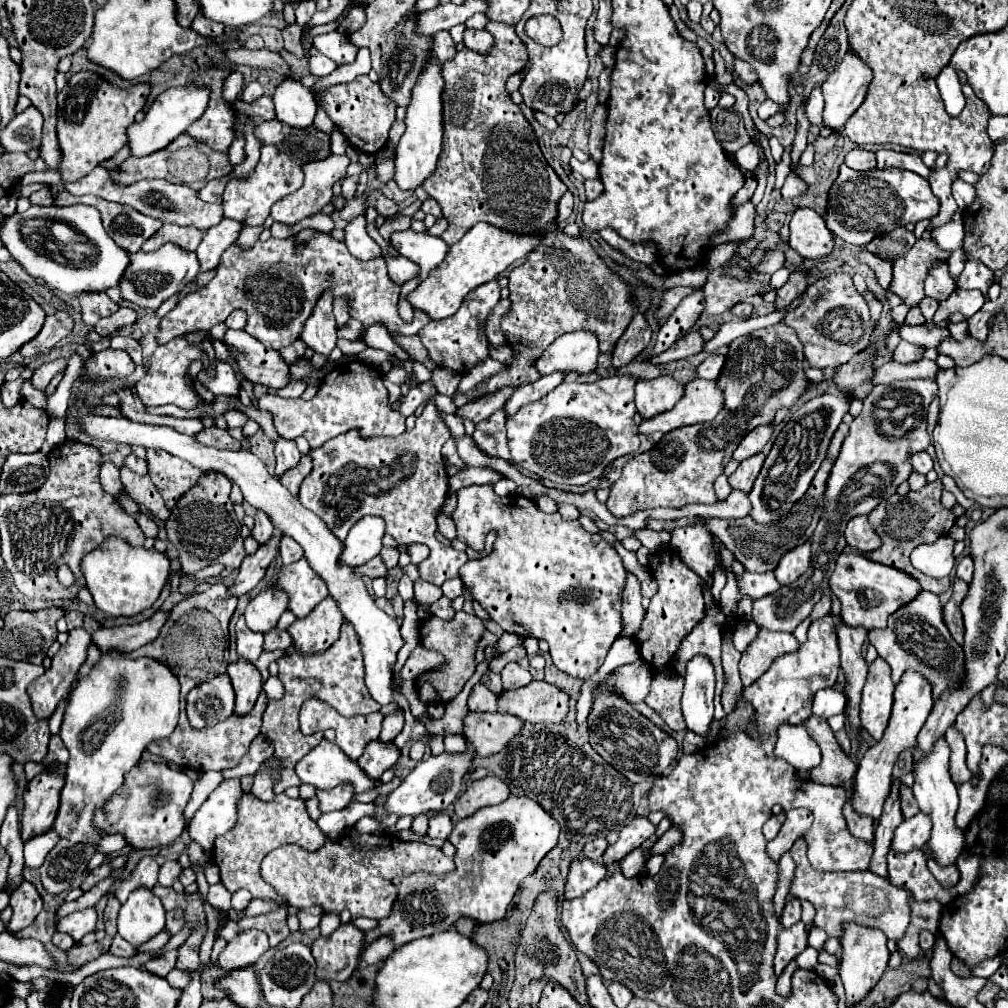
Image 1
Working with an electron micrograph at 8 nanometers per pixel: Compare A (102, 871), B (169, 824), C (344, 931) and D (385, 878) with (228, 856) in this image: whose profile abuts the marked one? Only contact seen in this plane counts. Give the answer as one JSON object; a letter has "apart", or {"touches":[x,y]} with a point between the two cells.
{"A":"apart","B":"apart","C":"apart","D":{"touches":[275,849]}}

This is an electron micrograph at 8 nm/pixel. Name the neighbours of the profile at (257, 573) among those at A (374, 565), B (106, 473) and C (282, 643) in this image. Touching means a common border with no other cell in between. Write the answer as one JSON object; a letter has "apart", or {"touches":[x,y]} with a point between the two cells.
{"A":"apart","B":"apart","C":"apart"}

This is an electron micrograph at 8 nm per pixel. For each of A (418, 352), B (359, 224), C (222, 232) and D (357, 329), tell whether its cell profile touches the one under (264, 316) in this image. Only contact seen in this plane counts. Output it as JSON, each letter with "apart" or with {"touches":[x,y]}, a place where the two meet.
{"A":{"touches":[404,335]},"B":{"touches":[357,257]},"C":{"touches":[223,251]},"D":{"touches":[359,321]}}

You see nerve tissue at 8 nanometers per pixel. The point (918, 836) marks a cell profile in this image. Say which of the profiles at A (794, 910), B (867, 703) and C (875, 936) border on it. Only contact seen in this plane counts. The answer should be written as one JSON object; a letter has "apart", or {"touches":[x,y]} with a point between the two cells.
{"A":"apart","B":"apart","C":"apart"}

